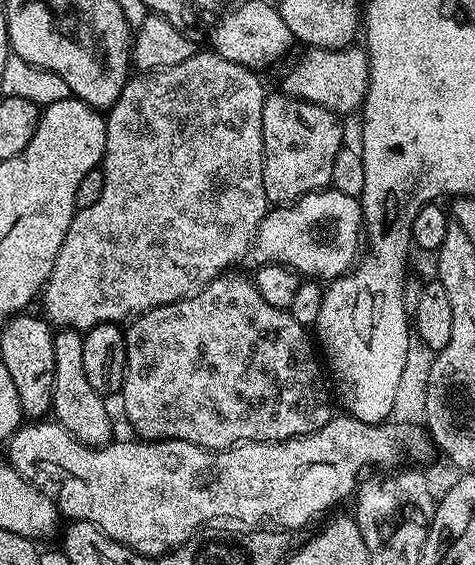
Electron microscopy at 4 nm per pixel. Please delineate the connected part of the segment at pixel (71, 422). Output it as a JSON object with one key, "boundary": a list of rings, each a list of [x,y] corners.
{"boundary":[[[58,329],[53,336],[55,348],[55,378],[53,380],[53,409],[56,421],[75,440],[84,446],[107,446],[113,434],[113,422],[109,419],[106,399],[87,381],[87,371],[83,368],[83,334],[80,330]]]}

